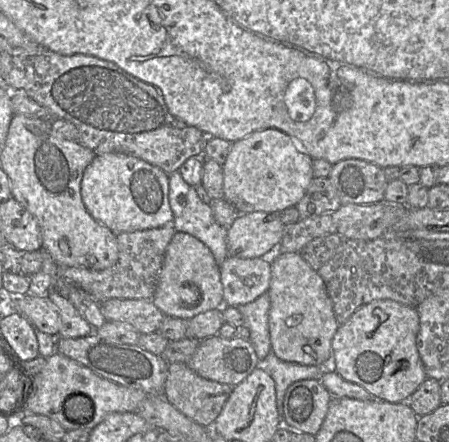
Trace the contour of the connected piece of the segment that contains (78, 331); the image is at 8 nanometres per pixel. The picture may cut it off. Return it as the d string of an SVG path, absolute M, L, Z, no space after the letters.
M50 291L48 298L59 313L60 331L58 337L80 338L94 332L93 327L78 313L75 307L57 291Z

